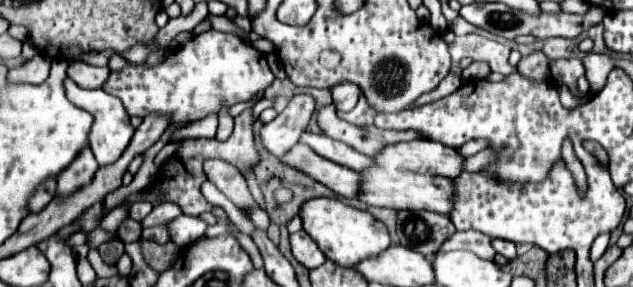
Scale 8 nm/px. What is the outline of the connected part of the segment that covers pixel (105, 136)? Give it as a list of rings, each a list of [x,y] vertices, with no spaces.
[[[67,77],[63,83],[65,83],[67,99],[69,99],[73,105],[89,111],[89,113],[95,117],[93,127],[91,127],[91,133],[89,133],[89,147],[91,147],[97,163],[99,163],[101,167],[115,163],[115,161],[123,155],[123,151],[127,149],[127,145],[131,143],[133,133],[135,133],[135,129],[133,129],[131,123],[129,123],[129,115],[127,115],[125,107],[121,105],[119,99],[115,99],[115,97],[109,95],[109,93],[105,93],[103,89],[81,89],[81,87],[79,87],[77,83],[73,83],[69,77]]]

